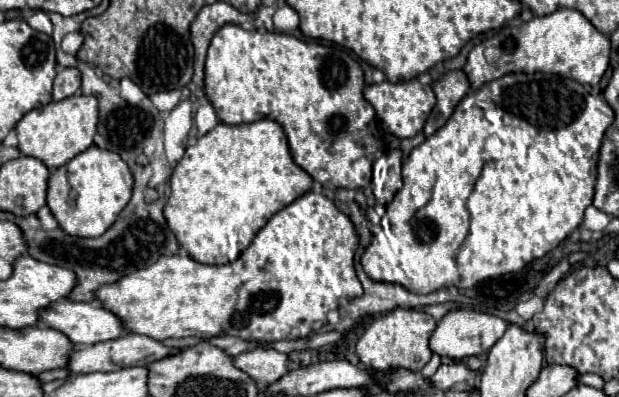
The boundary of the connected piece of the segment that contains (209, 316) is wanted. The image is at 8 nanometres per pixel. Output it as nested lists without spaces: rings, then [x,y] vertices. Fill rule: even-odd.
[[[306,192],[292,204],[276,212],[268,224],[256,234],[252,244],[238,256],[238,260],[224,266],[208,266],[194,262],[188,254],[160,256],[152,266],[134,270],[114,284],[100,286],[94,296],[100,304],[116,314],[124,328],[134,334],[144,334],[154,340],[166,338],[214,338],[222,334],[238,336],[242,340],[294,340],[318,332],[326,324],[326,312],[338,308],[338,300],[360,296],[362,286],[354,272],[354,250],[358,248],[358,234],[346,214],[342,214],[332,200],[322,194]]]

